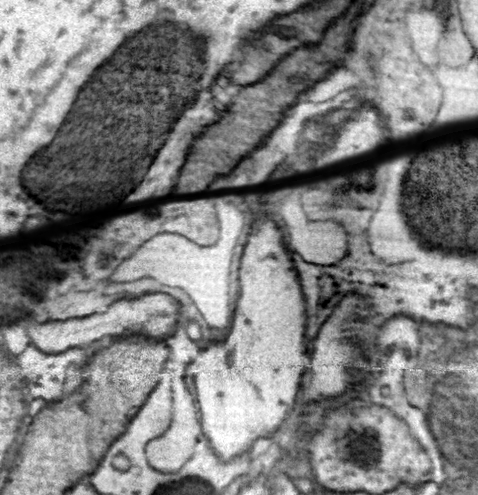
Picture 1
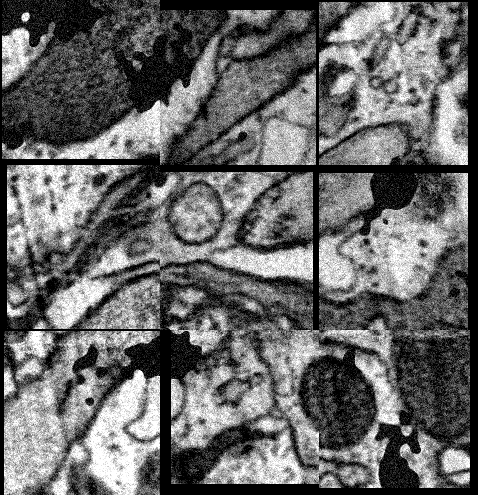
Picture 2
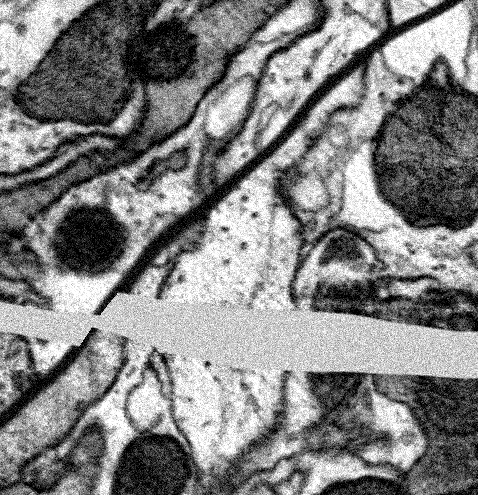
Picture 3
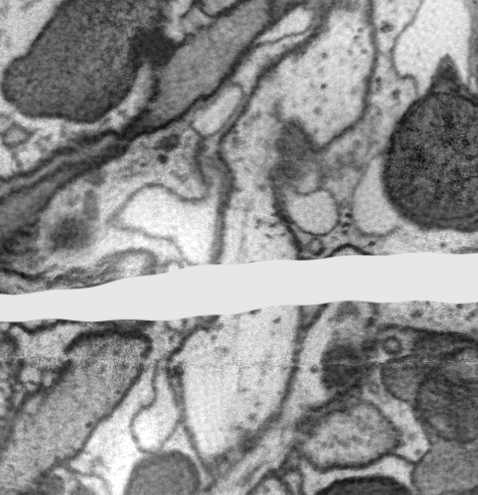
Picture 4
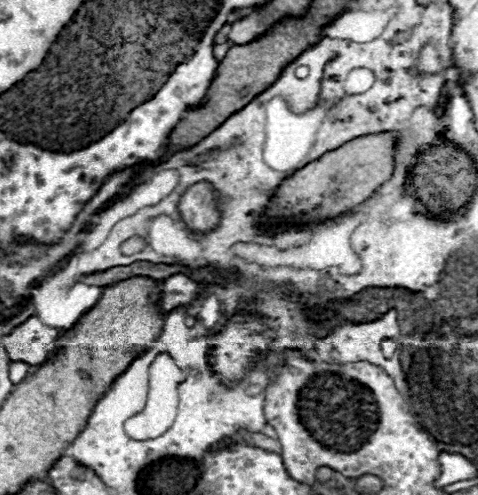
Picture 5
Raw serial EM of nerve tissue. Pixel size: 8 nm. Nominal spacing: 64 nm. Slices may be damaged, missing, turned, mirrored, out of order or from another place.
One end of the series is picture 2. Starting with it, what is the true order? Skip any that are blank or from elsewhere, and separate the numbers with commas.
2, 5, 1, 4, 3

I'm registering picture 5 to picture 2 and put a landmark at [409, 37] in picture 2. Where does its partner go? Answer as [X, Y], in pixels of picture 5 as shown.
[419, 35]

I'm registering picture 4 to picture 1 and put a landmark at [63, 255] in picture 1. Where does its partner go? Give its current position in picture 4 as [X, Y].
[51, 214]

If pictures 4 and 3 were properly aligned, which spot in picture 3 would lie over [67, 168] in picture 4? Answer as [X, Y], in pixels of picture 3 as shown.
[79, 176]

